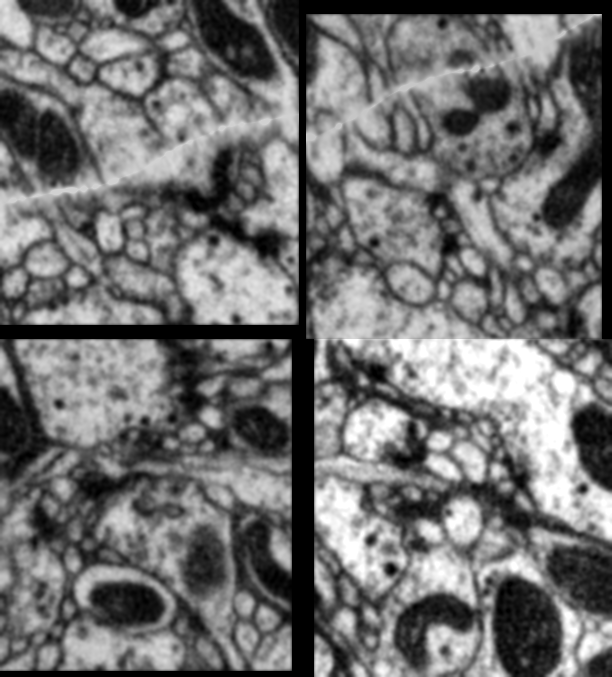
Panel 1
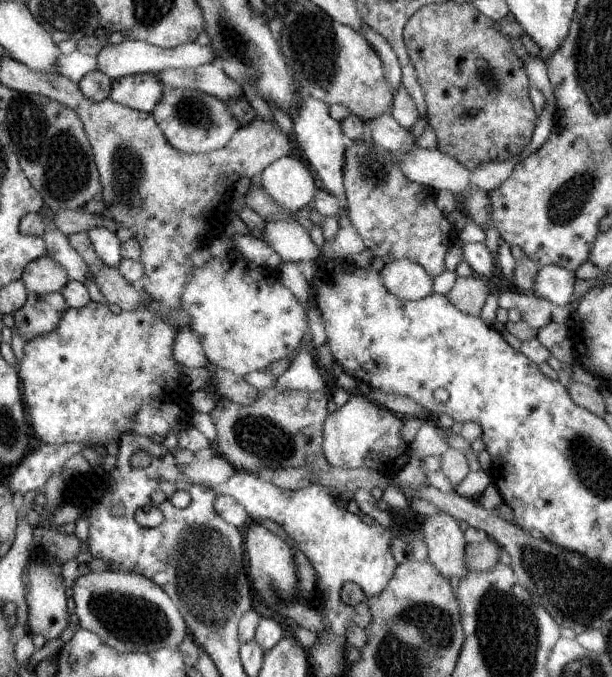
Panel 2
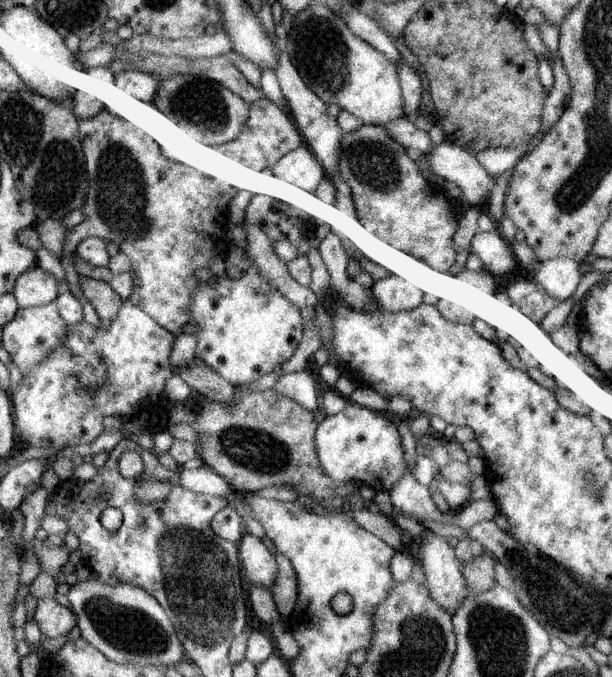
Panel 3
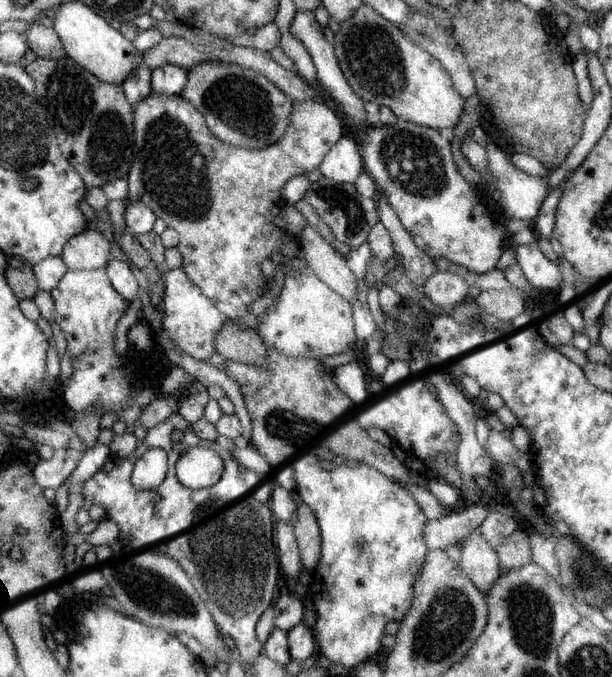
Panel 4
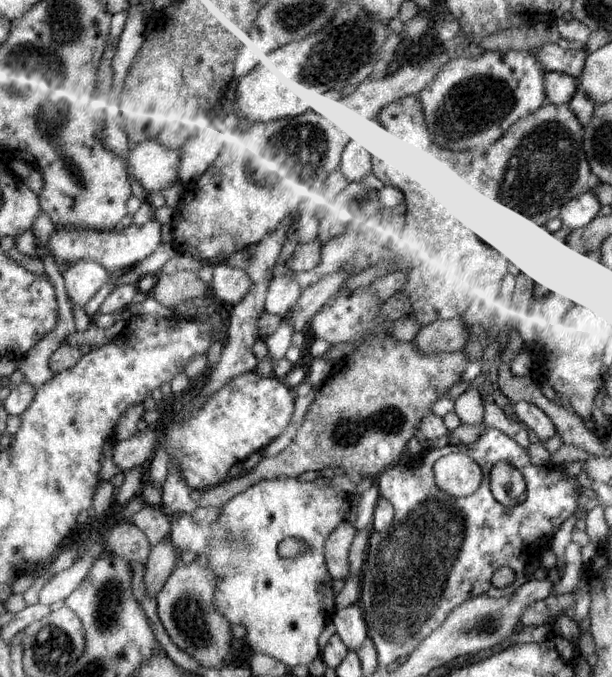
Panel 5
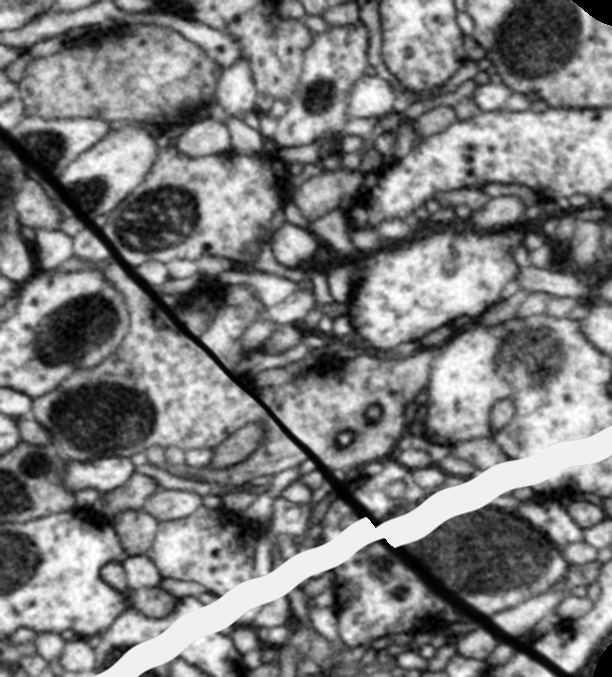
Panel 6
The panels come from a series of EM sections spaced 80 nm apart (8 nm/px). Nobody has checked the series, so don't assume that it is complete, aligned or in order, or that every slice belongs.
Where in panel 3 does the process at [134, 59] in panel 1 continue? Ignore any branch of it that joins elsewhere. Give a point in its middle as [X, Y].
[132, 85]

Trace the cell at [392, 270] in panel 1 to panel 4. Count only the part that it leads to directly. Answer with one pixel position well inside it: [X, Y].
[445, 290]

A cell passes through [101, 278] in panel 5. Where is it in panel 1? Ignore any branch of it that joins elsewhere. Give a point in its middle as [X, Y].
[549, 282]

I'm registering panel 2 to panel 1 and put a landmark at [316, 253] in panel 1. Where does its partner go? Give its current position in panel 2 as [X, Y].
[317, 247]

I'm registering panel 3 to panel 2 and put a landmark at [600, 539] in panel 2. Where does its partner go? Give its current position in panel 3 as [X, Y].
[593, 550]

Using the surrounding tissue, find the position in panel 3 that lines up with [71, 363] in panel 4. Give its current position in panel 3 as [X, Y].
[23, 392]

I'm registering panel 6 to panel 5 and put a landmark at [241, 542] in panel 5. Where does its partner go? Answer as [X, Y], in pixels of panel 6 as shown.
[531, 355]

